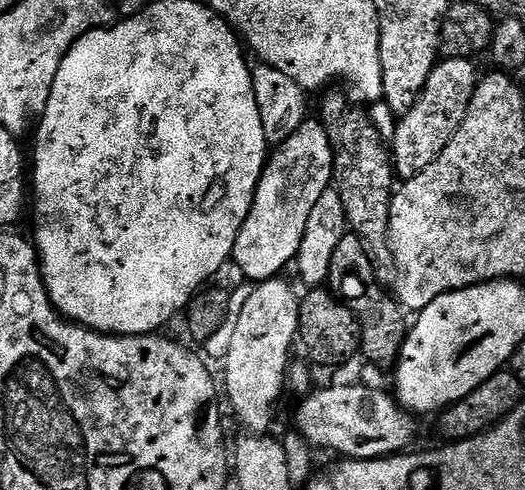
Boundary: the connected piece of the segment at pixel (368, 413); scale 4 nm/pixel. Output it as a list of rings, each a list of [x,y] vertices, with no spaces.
[[[329,386],[326,390],[314,389],[312,392],[304,395],[300,399],[301,407],[297,410],[297,426],[296,429],[299,431],[302,438],[304,438],[309,446],[313,448],[318,448],[322,446],[325,450],[334,450],[335,453],[341,454],[337,456],[344,456],[349,460],[368,460],[370,458],[383,458],[386,456],[392,456],[399,454],[410,449],[409,446],[413,442],[413,437],[417,434],[417,426],[413,421],[415,421],[414,415],[412,413],[406,412],[397,405],[396,401],[388,393],[384,394],[381,390],[372,390],[369,386]]]

